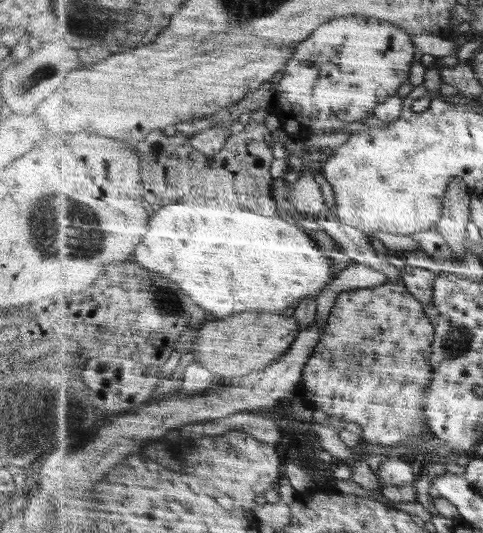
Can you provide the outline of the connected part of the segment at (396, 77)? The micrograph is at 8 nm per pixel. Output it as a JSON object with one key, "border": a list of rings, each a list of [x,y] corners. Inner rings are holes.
{"border":[[[341,17],[334,21],[328,22],[326,25],[319,27],[311,38],[302,42],[293,54],[293,58],[289,61],[289,66],[286,66],[284,76],[278,84],[277,94],[275,94],[271,107],[278,116],[281,122],[282,130],[288,132],[289,136],[296,141],[309,140],[313,134],[323,134],[324,132],[336,133],[347,132],[347,124],[349,122],[362,122],[363,118],[375,115],[376,108],[383,104],[389,97],[397,96],[397,90],[405,84],[410,82],[411,78],[411,64],[415,62],[415,52],[417,52],[414,38],[403,27],[394,25],[393,23],[379,20],[371,17]]]}

